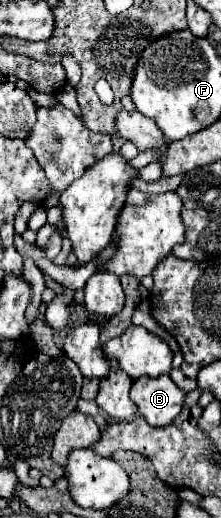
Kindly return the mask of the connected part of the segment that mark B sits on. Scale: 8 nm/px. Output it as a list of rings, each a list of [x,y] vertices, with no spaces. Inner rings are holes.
[[[169,374],[157,378],[141,376],[133,380],[131,400],[151,426],[167,426],[179,416],[185,392],[169,378]]]

